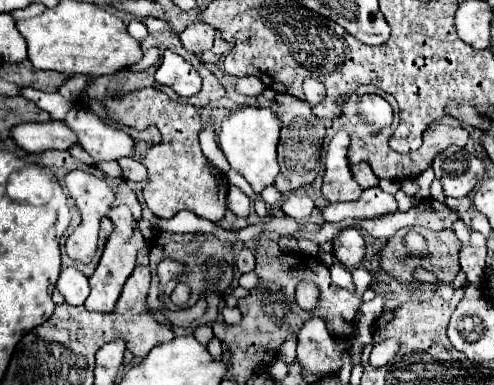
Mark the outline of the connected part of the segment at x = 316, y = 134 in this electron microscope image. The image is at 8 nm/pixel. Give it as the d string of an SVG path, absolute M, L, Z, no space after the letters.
M277 94L275 112L283 122L281 140L279 140L279 164L281 172L275 178L275 186L281 194L289 194L301 186L309 186L321 168L321 144L325 138L325 122L313 114L313 108L307 102L301 102L289 94Z

